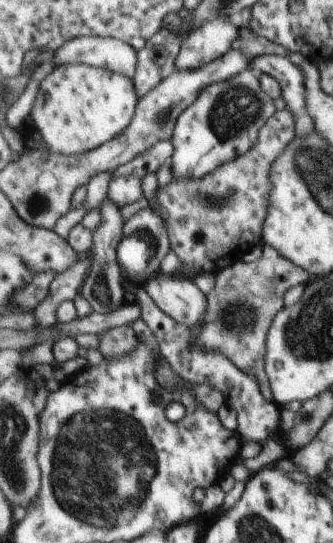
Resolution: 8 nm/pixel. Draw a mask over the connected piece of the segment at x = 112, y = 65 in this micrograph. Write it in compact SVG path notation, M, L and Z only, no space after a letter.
M84 36L55 50L52 62L55 68L83 64L133 78L138 71L139 55L135 47L121 39Z

